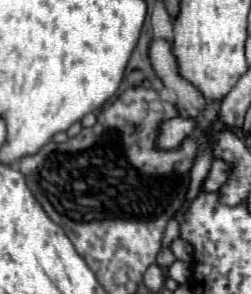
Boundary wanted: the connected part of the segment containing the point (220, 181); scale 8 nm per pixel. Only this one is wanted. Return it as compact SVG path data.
M216 159L204 181L204 191L218 191L222 185L228 183L228 179L230 179L230 165L222 159Z

